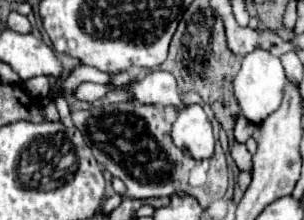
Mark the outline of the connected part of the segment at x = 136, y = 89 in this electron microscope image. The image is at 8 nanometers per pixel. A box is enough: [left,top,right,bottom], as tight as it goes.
[111,70,183,108]

